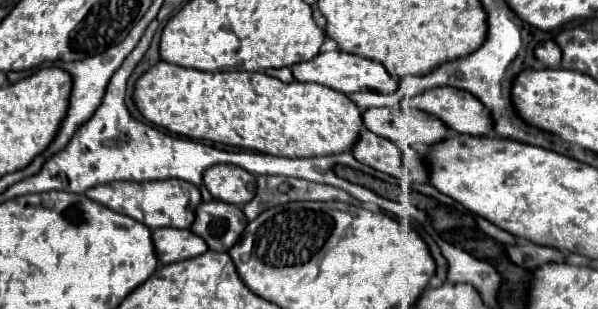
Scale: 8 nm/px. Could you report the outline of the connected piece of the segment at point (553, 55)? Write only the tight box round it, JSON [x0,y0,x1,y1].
[535,40,561,68]

